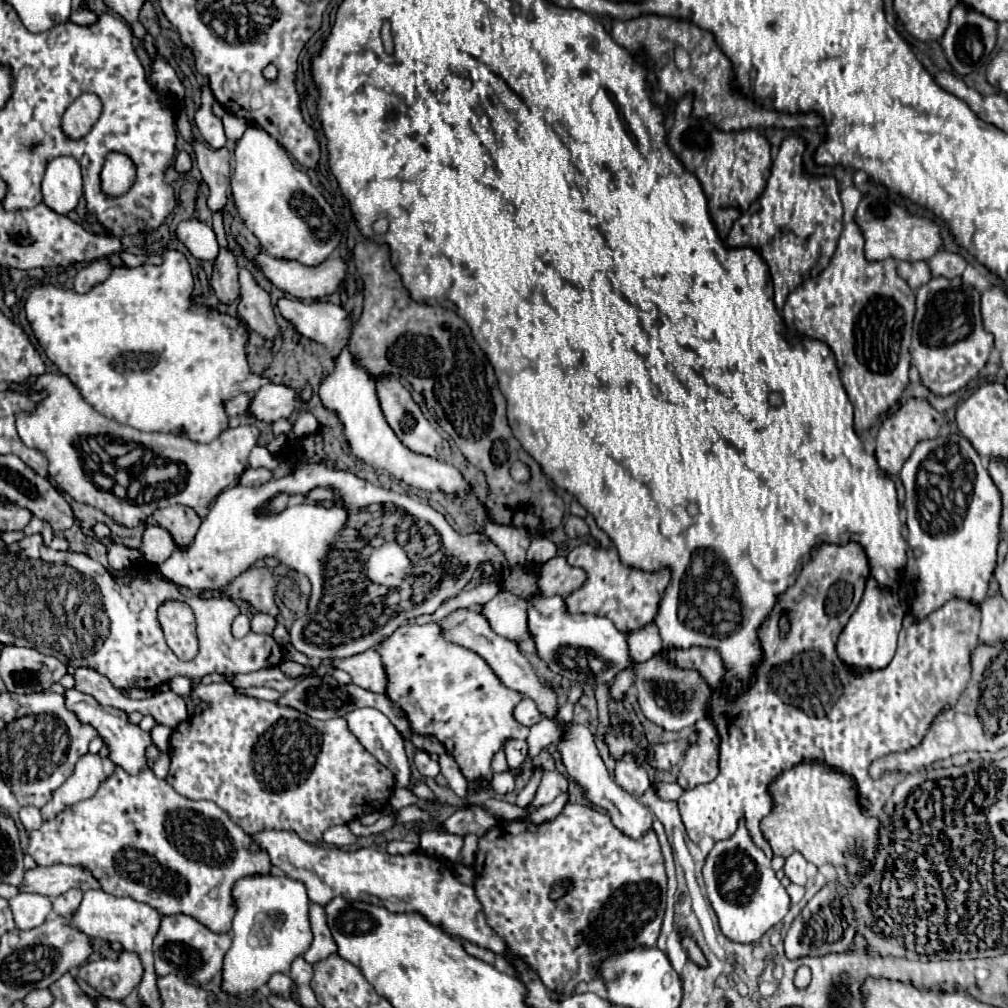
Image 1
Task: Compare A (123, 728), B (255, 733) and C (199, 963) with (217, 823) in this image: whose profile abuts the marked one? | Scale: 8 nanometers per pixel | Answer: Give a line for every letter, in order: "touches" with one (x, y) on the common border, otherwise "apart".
A: touches (129, 772)
B: touches (212, 802)
C: touches (198, 922)

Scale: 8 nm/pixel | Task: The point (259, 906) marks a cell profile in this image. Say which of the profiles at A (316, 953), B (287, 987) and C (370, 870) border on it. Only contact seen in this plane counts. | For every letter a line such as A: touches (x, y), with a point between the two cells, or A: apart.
A: touches (310, 929)
B: touches (273, 974)
C: touches (299, 881)

